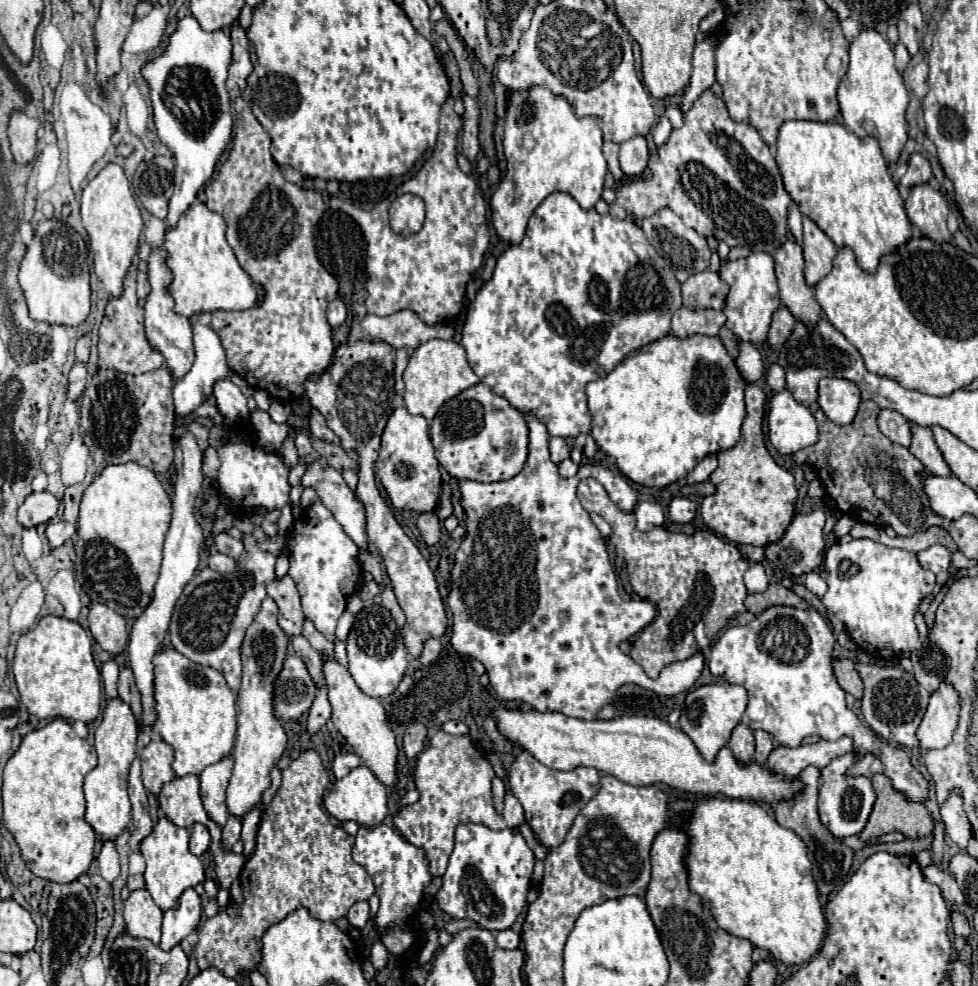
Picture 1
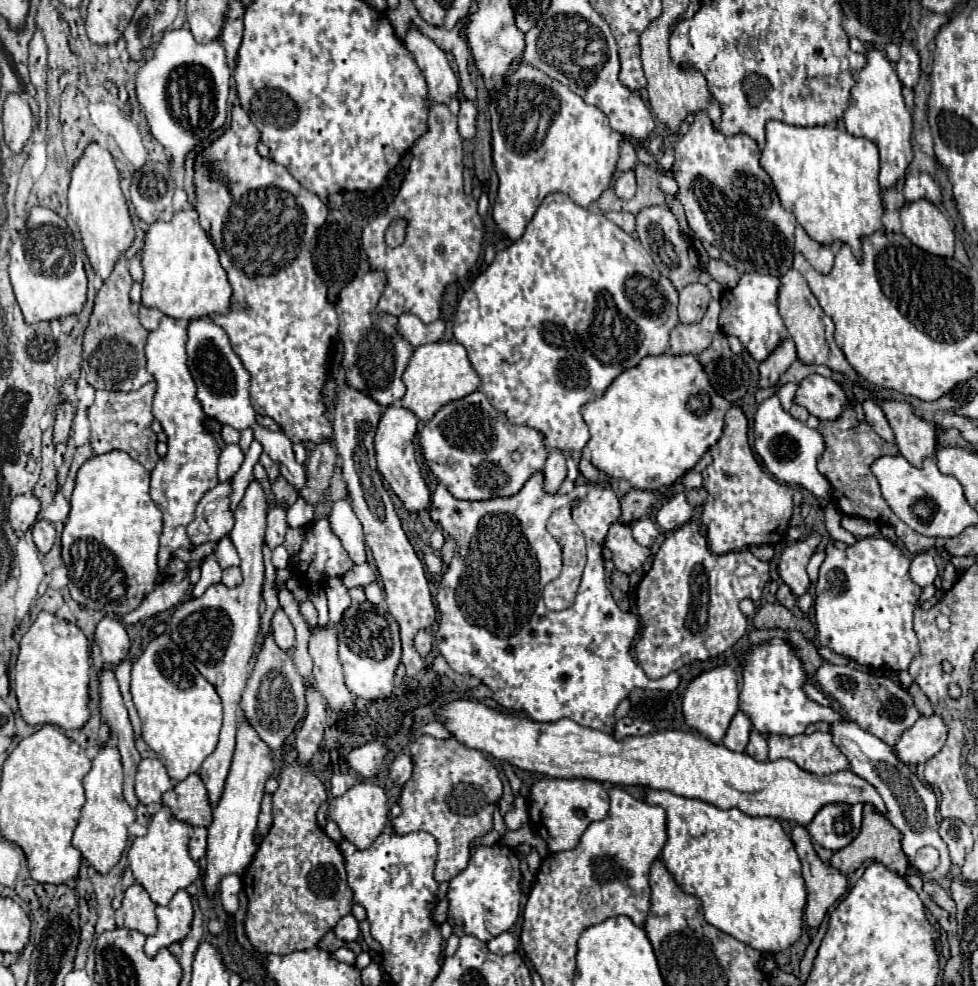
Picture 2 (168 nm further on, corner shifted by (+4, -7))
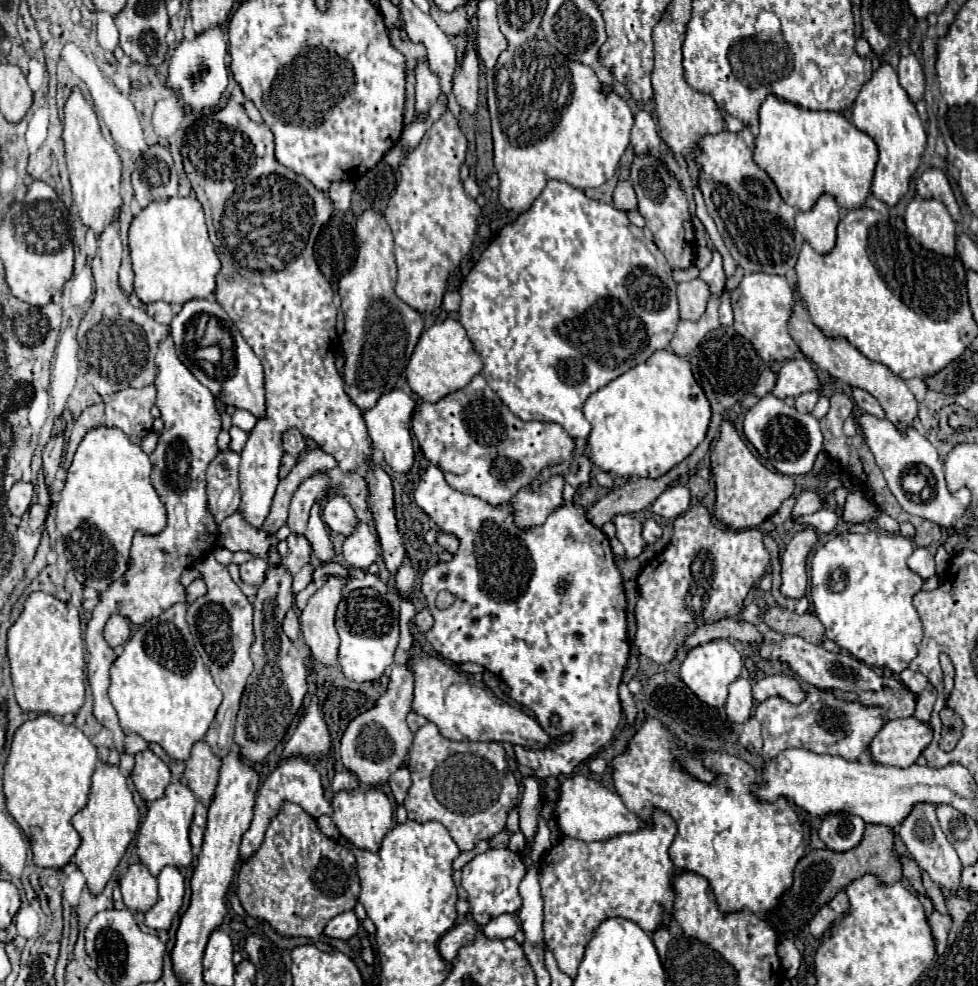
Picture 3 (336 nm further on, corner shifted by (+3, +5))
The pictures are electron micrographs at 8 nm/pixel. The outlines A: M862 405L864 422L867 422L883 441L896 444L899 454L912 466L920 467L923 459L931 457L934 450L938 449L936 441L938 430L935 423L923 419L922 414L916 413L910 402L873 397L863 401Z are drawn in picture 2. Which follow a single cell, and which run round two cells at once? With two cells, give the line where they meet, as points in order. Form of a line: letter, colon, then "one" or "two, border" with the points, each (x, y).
A: two, border (871, 399), (880, 407), (893, 432), (894, 442)

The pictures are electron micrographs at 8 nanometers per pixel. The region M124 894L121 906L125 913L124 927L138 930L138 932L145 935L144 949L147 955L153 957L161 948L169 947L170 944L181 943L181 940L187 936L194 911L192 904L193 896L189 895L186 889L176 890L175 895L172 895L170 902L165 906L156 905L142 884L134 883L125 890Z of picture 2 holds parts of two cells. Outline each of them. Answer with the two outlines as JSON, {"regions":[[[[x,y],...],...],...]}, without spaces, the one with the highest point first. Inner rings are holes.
{"regions":[[[[134,883],[125,890],[121,909],[125,913],[124,927],[138,930],[141,934],[152,936],[156,934],[158,918],[156,904],[142,884]]],[[[186,889],[176,890],[168,904],[156,905],[158,927],[156,934],[147,936],[144,949],[150,957],[170,944],[181,943],[187,936],[193,920],[192,895]]]]}

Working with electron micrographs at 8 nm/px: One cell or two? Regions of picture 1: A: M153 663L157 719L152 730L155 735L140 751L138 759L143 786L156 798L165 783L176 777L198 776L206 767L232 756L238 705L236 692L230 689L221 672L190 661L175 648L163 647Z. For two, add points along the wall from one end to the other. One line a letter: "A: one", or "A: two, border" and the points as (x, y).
A: two, border (155, 735), (157, 734), (162, 737), (174, 750), (171, 768), (176, 776)

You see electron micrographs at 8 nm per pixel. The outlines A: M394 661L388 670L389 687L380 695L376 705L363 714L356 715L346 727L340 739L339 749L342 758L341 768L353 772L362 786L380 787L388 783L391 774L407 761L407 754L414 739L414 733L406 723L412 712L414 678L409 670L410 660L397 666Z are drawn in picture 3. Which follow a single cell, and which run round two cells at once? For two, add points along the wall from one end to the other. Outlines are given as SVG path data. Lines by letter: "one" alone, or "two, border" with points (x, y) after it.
A: one

